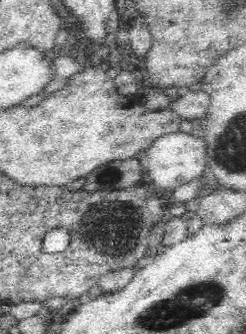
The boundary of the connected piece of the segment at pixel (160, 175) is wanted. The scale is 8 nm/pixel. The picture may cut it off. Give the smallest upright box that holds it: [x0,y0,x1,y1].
[144,132,207,190]

